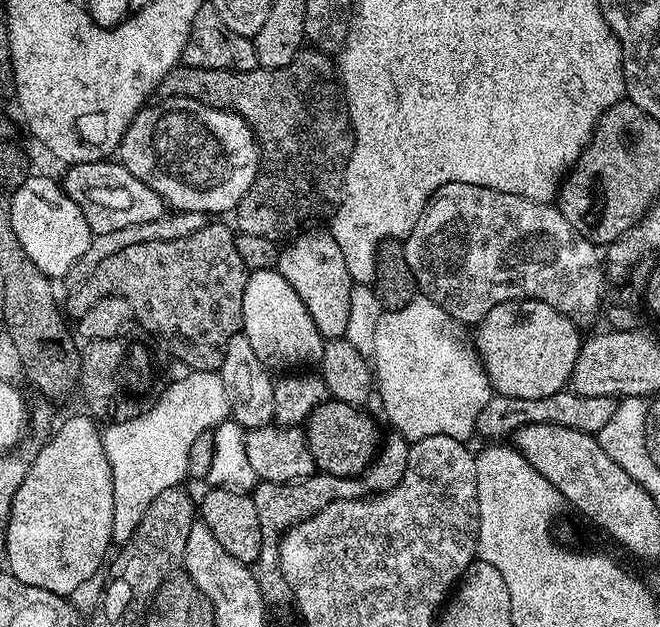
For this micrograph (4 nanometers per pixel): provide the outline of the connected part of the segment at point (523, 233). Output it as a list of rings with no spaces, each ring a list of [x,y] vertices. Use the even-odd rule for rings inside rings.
[[[450,182],[439,188],[428,199],[428,205],[422,210],[418,222],[414,222],[414,230],[410,230],[410,234],[403,241],[403,246],[406,262],[410,262],[410,270],[416,279],[417,289],[423,295],[429,296],[438,306],[442,306],[442,310],[446,310],[448,316],[464,326],[479,324],[482,318],[486,318],[486,314],[490,314],[490,310],[494,310],[494,306],[511,300],[541,300],[546,302],[546,306],[554,306],[554,310],[566,313],[571,320],[577,322],[583,322],[587,316],[601,311],[601,300],[606,287],[606,281],[604,281],[604,278],[606,279],[606,265],[602,259],[601,249],[582,234],[578,234],[574,230],[574,226],[570,226],[570,222],[566,222],[559,207],[553,206],[551,203],[539,204],[530,198],[522,198],[518,194],[502,194],[498,190],[490,190],[486,186],[478,186],[477,184]]]

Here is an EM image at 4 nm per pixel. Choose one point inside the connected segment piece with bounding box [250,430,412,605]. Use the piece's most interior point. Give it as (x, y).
(280, 506)

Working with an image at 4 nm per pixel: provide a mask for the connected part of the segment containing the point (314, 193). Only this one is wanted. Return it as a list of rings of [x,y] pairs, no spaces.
[[[302,50],[294,58],[294,62],[290,62],[281,68],[262,68],[258,67],[249,72],[235,72],[234,70],[202,70],[198,66],[186,66],[183,62],[171,68],[166,74],[166,78],[162,78],[158,89],[161,97],[177,96],[178,98],[190,98],[202,102],[211,108],[221,108],[227,112],[238,114],[250,126],[250,130],[256,139],[256,145],[260,147],[260,169],[256,172],[254,182],[250,186],[250,190],[246,190],[246,194],[241,198],[240,203],[234,209],[234,217],[236,216],[235,227],[240,232],[246,234],[258,234],[258,238],[266,238],[267,240],[275,240],[277,242],[287,241],[289,238],[295,237],[297,234],[311,229],[319,220],[324,222],[331,221],[335,216],[340,199],[344,196],[344,175],[346,174],[346,166],[350,162],[350,154],[354,150],[354,140],[356,136],[352,133],[352,123],[348,117],[348,103],[344,101],[344,85],[340,83],[338,68],[335,63],[332,64],[327,55],[315,50]]]

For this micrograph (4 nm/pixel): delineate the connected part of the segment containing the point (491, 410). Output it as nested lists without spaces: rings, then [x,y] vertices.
[[[571,390],[550,394],[550,398],[510,398],[493,395],[490,402],[478,414],[476,432],[484,435],[488,442],[500,442],[511,437],[522,426],[531,424],[553,424],[570,426],[570,430],[582,430],[597,434],[614,415],[617,401],[610,396],[578,396]]]

